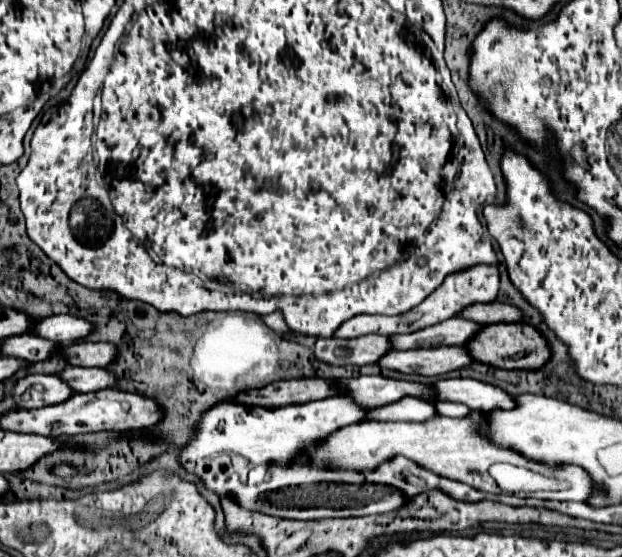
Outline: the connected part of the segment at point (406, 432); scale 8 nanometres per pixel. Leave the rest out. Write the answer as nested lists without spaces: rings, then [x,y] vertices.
[[[471,412],[465,418],[453,420],[445,416],[433,416],[425,422],[367,422],[367,424],[355,424],[351,428],[341,428],[339,432],[331,434],[329,440],[319,444],[319,448],[313,448],[311,454],[321,464],[335,464],[335,468],[351,468],[351,470],[363,470],[363,468],[375,468],[375,464],[381,464],[383,460],[391,460],[391,456],[403,454],[409,460],[415,460],[417,464],[423,464],[425,468],[431,468],[431,472],[439,476],[447,476],[451,480],[459,480],[465,484],[471,484],[473,488],[479,488],[489,494],[501,494],[501,488],[497,482],[489,476],[489,466],[495,462],[509,462],[513,466],[527,468],[531,472],[551,476],[557,480],[565,480],[569,484],[569,490],[553,492],[555,500],[577,500],[587,502],[597,494],[595,482],[591,476],[573,464],[559,464],[551,466],[545,462],[535,462],[525,458],[523,454],[501,448],[495,442],[491,442],[483,434],[483,412]]]

